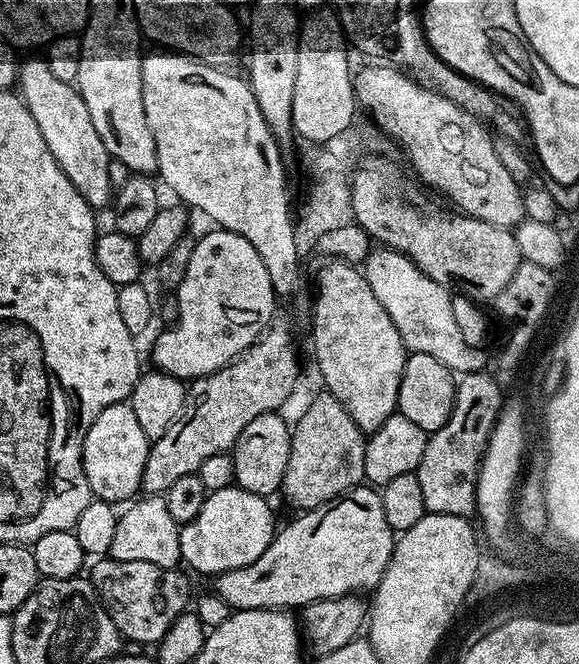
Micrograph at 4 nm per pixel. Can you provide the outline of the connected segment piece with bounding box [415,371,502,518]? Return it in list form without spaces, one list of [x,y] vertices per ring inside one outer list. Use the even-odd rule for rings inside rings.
[[[487,371],[465,372],[456,386],[456,401],[446,426],[428,437],[426,454],[416,468],[418,483],[422,485],[422,502],[428,512],[471,517],[476,512],[476,483],[480,463],[487,450],[488,439],[498,419],[502,393],[496,380]]]

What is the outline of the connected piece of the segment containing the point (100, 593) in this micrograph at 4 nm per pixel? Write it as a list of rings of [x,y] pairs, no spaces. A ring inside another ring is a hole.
[[[100,558],[90,573],[90,579],[98,599],[114,618],[121,637],[136,644],[159,644],[173,622],[190,608],[188,580],[176,568],[154,566],[154,562],[122,562]]]

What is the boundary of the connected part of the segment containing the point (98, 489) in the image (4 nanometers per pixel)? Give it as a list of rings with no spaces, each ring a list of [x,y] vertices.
[[[131,403],[106,406],[102,414],[94,418],[84,439],[84,473],[93,497],[113,506],[131,501],[141,491],[149,447],[150,442],[146,434],[142,434],[142,426],[138,426],[138,417]]]

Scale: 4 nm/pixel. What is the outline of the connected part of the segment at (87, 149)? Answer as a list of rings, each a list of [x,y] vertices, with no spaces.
[[[47,59],[28,60],[18,68],[18,92],[24,105],[30,110],[34,122],[38,122],[38,130],[42,130],[42,138],[54,154],[54,162],[62,166],[62,174],[74,182],[74,190],[86,198],[93,210],[101,210],[113,203],[114,187],[110,182],[109,156],[106,146],[102,146],[102,138],[98,138],[98,130],[94,130],[94,122],[90,118],[90,110],[86,110],[86,102],[81,98],[73,85],[61,82],[52,73]]]

